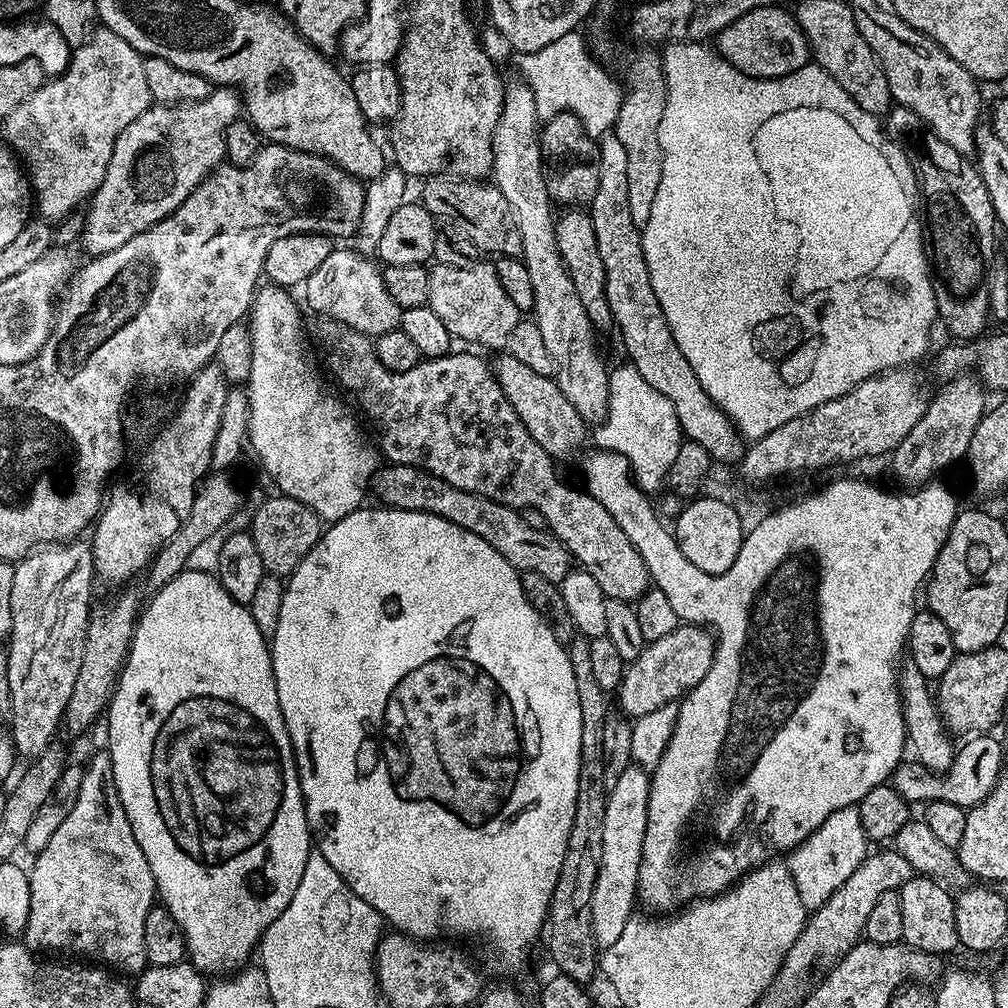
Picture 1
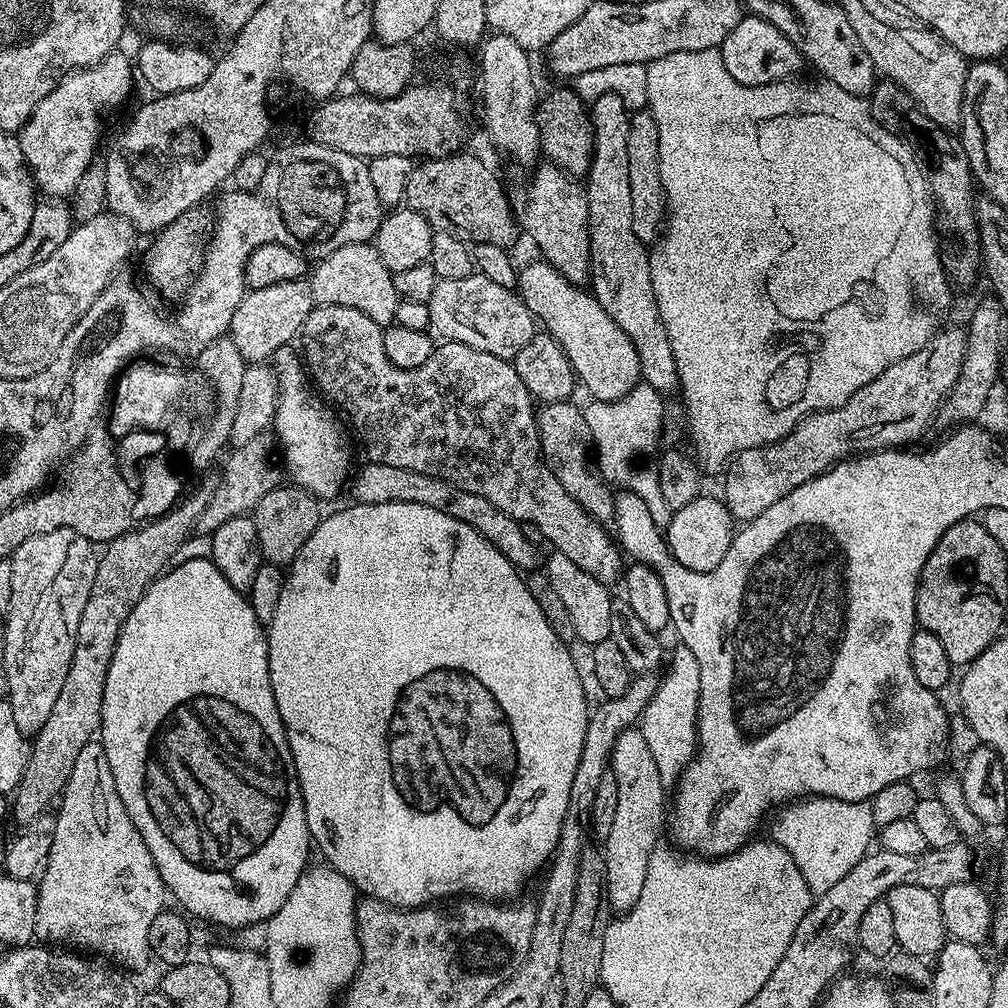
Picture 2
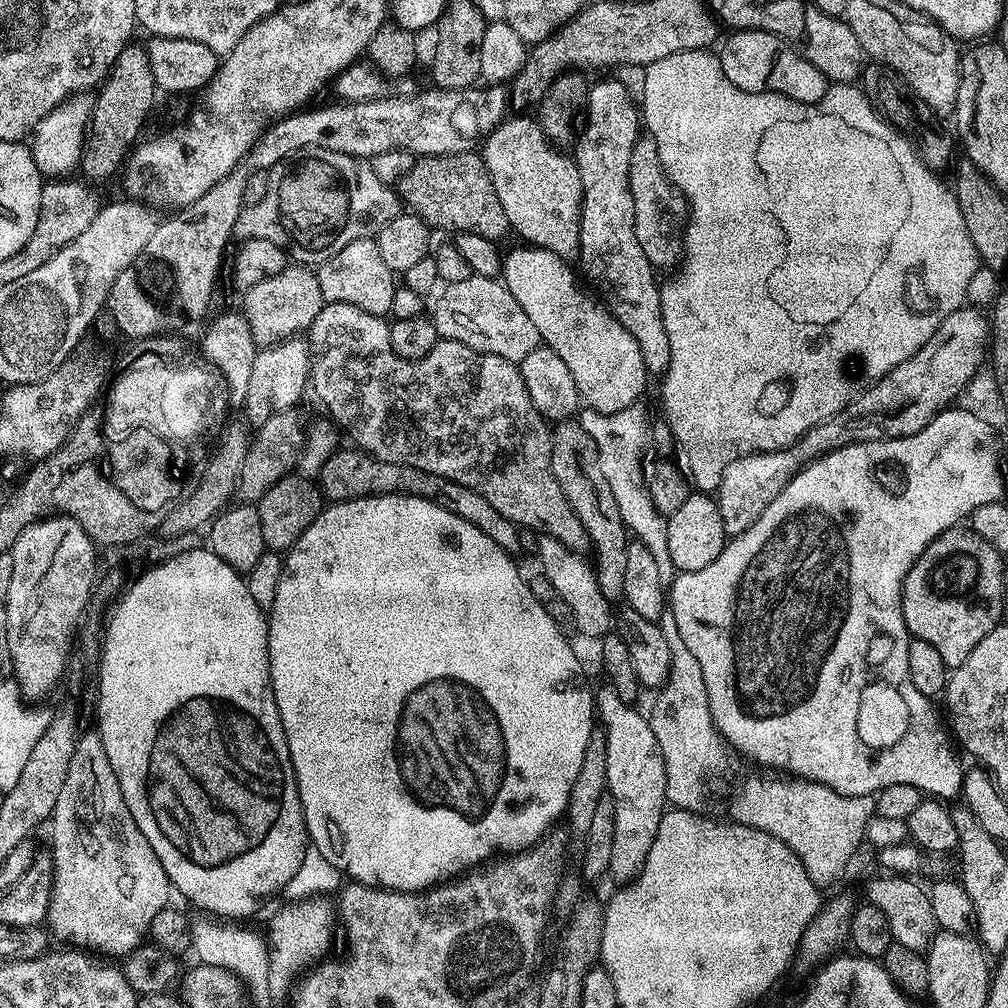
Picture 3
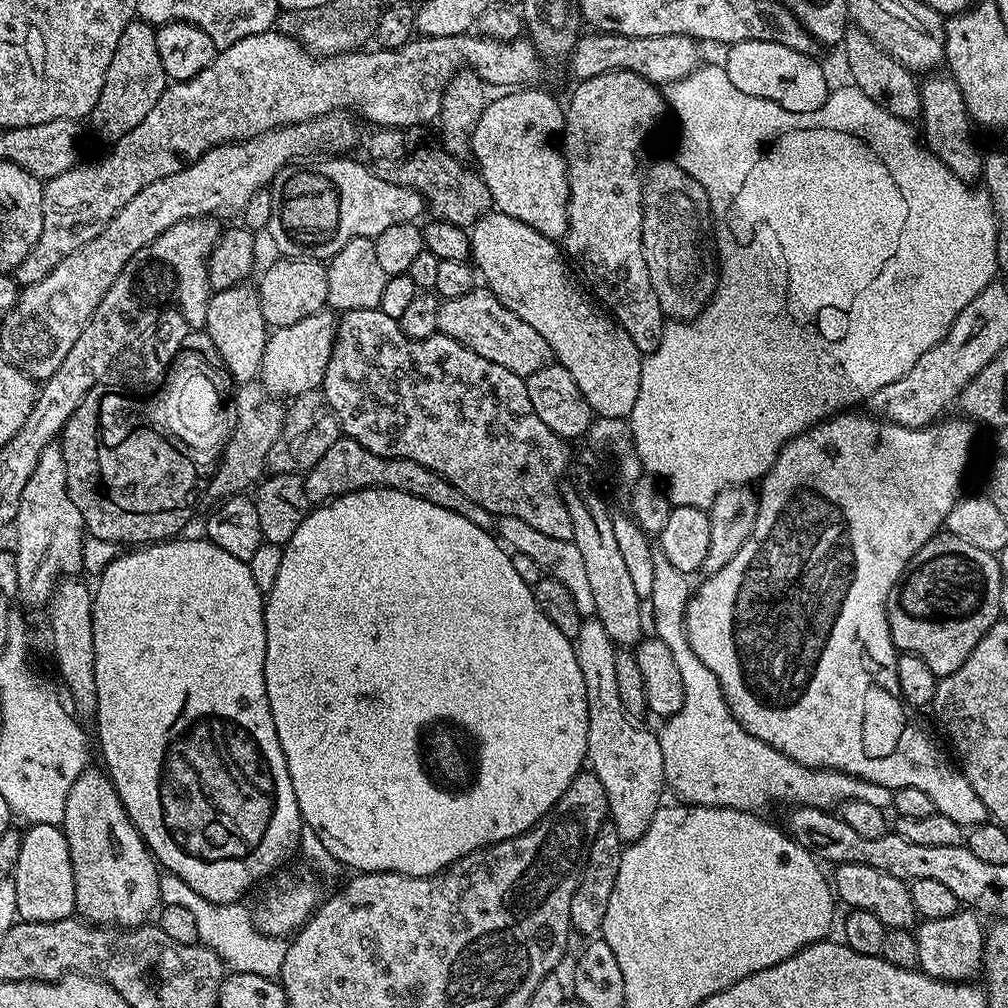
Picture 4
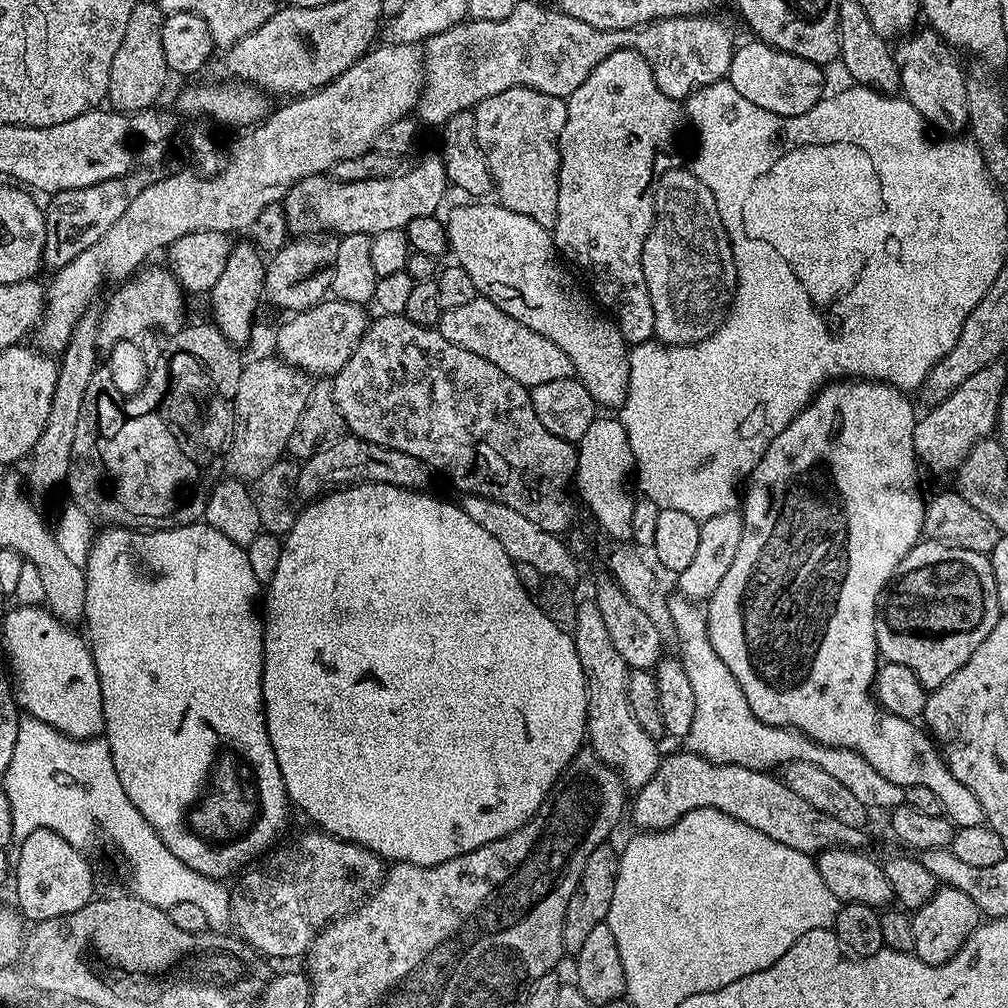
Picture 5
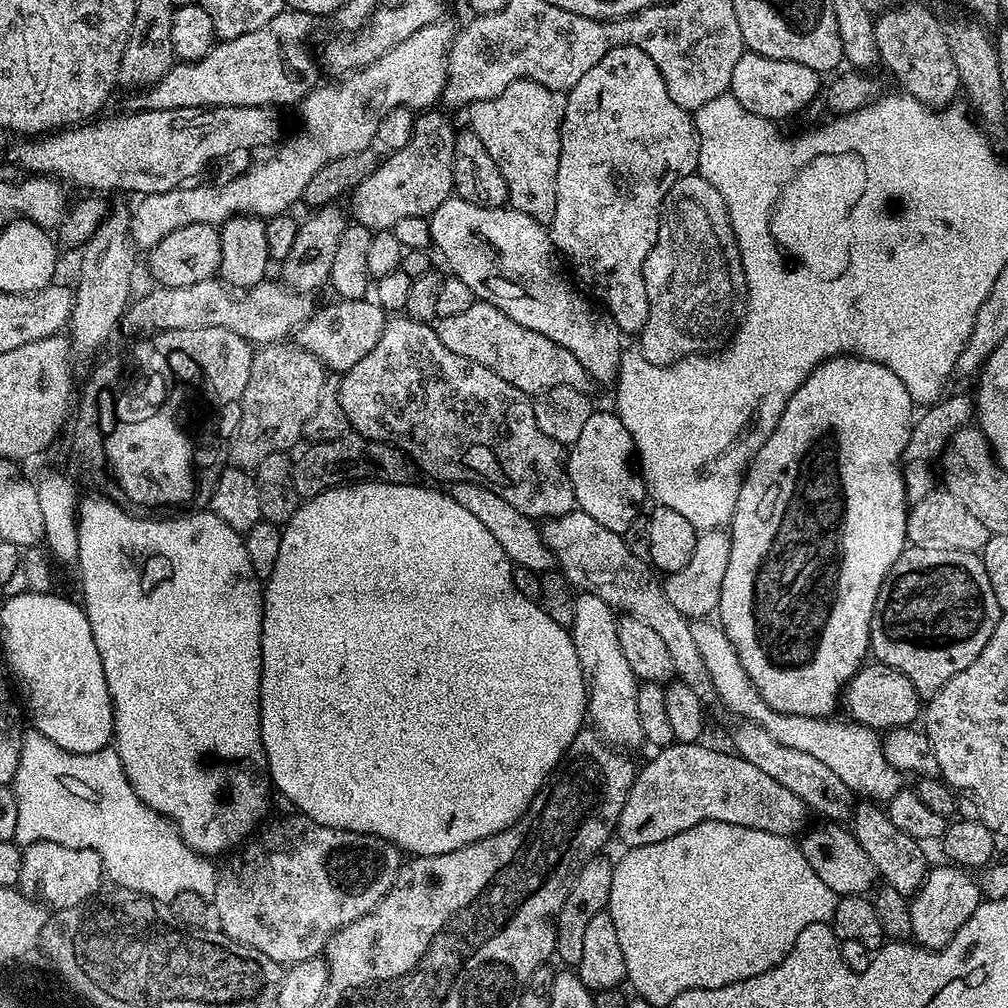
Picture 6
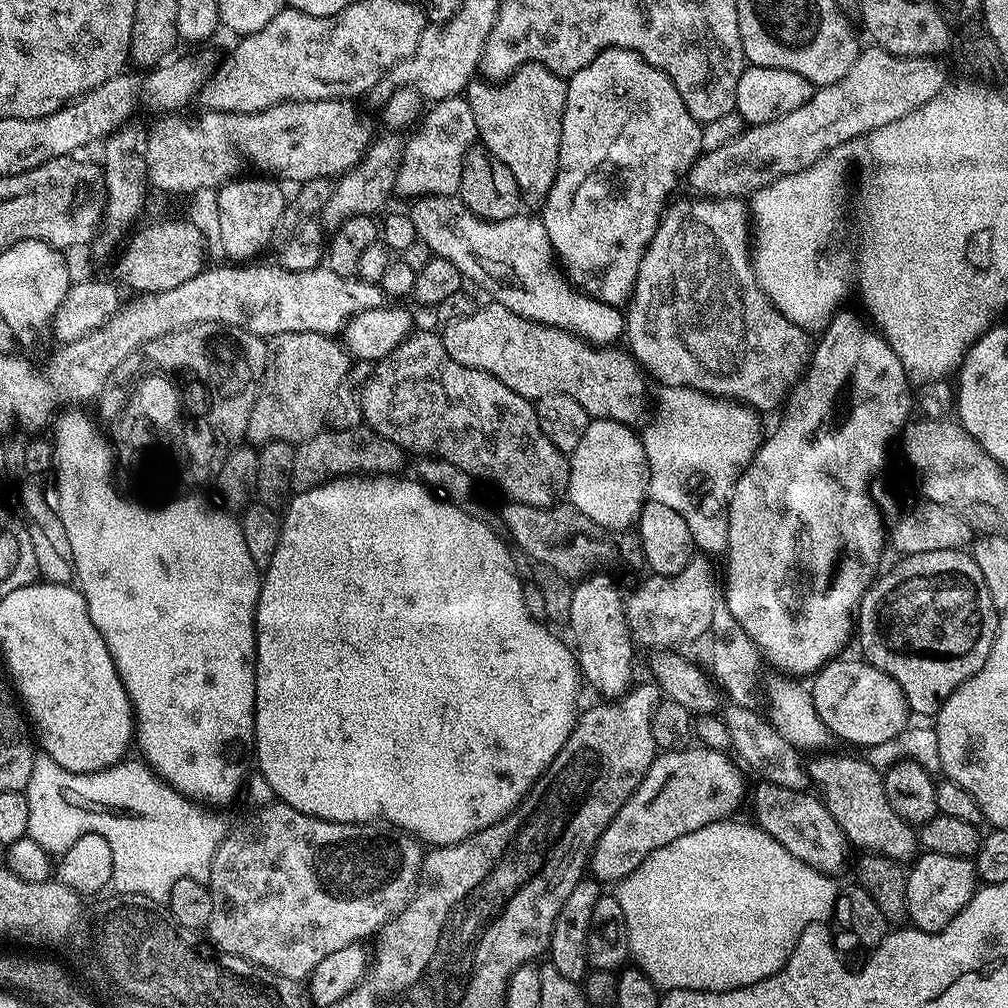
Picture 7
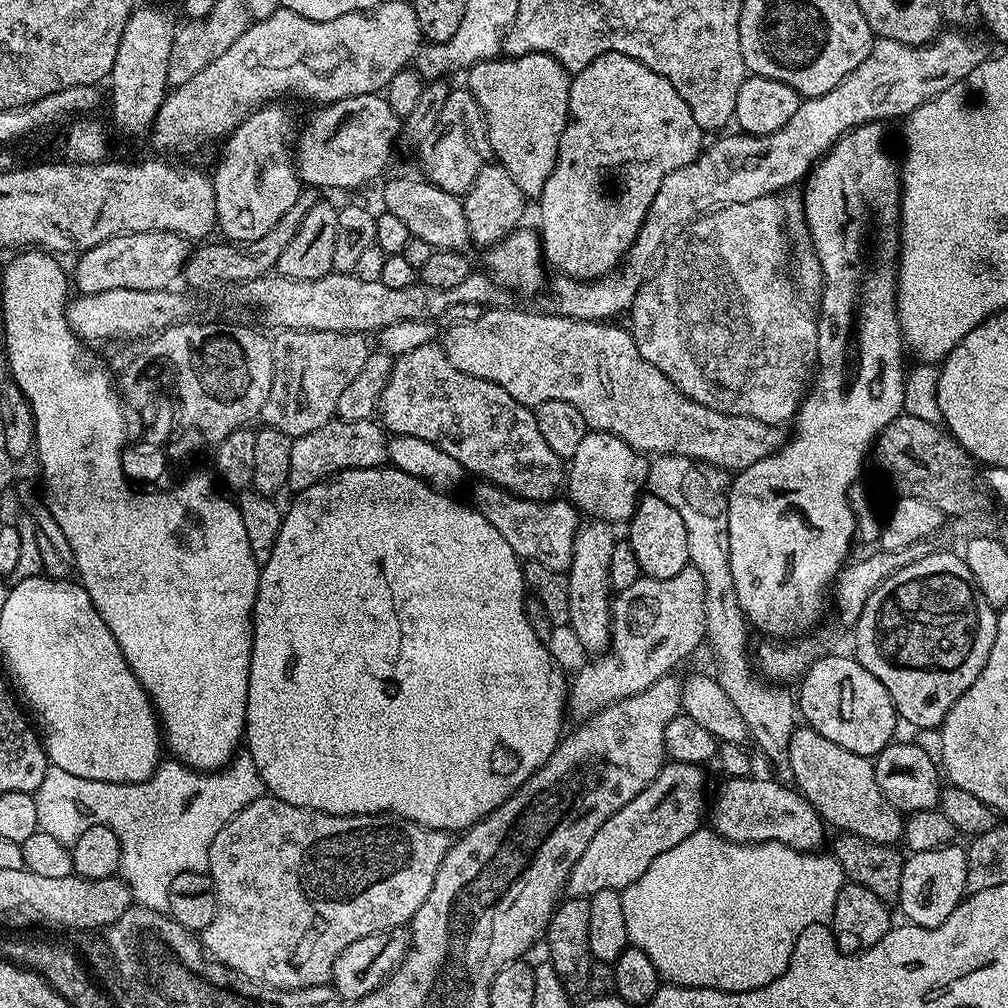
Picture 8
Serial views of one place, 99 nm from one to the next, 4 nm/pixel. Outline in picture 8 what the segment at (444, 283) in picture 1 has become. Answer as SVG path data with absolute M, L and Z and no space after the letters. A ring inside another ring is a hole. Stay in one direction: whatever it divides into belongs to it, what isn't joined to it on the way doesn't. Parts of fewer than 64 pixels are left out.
M489 307L481 316L474 318L474 322L447 326L444 340L442 336L442 347L454 370L494 382L518 402L529 406L542 402L570 402L570 406L580 411L591 431L614 434L636 452L675 453L732 474L754 466L754 462L774 454L786 443L783 427L769 426L749 416L727 416L682 395L674 382L658 370L658 366L650 366L650 362L638 354L638 346L627 327L615 328L612 322L575 320L551 311L523 312L520 308L496 307Z

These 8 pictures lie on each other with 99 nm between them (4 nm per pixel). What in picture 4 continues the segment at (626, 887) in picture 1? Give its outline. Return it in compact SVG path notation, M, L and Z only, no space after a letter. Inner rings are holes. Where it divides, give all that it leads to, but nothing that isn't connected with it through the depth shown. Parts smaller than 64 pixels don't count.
M588 618L581 623L574 641L578 670L582 670L582 682L586 682L586 702L588 703L588 754L587 763L590 770L602 782L608 799L608 815L610 823L618 830L621 840L631 842L642 838L654 818L654 814L662 807L660 795L666 792L664 763L662 762L662 746L659 735L655 731L647 732L639 728L637 721L629 716L622 706L622 698L618 698L618 677L614 670L614 658L618 651L610 634L606 634L606 626L595 618Z

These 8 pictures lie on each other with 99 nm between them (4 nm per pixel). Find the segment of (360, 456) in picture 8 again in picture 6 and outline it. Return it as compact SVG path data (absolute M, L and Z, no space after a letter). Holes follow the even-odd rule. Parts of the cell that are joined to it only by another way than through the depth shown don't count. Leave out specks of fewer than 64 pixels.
M349 434L334 438L334 442L308 444L305 449L292 469L292 481L302 498L317 496L328 488L339 488L349 482L377 480L387 484L407 484L413 479L414 465L410 457L394 445L383 444L380 440Z

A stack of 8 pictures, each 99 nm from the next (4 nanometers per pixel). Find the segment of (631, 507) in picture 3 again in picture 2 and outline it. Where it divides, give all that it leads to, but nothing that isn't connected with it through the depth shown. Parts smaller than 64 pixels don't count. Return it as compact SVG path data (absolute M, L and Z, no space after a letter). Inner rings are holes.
M646 383L635 384L621 400L592 400L584 408L586 426L590 426L592 443L596 445L596 459L601 473L609 481L621 480L627 491L633 492L646 504L650 518L661 526L672 521L673 509L668 507L666 498L662 498L662 490L658 486L658 478L651 467L640 464L644 456L648 456L656 448L660 440L660 431L664 428L664 400L661 393L656 392Z

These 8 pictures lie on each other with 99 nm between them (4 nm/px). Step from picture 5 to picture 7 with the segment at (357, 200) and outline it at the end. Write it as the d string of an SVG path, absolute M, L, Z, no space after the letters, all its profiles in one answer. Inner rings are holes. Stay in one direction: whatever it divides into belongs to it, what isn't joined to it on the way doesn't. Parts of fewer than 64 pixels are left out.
M463 95L435 101L425 111L415 131L404 141L404 153L400 156L400 167L396 169L395 191L404 196L412 196L411 198L457 195L459 183L462 182L464 155L472 149L477 140L474 113L470 111L467 99Z

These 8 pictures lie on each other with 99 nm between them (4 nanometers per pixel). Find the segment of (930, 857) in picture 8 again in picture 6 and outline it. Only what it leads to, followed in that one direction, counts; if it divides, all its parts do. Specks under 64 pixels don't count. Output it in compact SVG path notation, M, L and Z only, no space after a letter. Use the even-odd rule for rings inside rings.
M944 862L941 868L933 867L924 879L924 885L916 891L910 900L910 926L912 940L921 948L939 950L944 948L966 922L978 910L982 903L982 889L975 879L971 880L969 873L963 868L957 868Z

